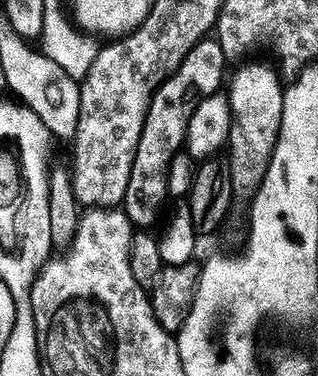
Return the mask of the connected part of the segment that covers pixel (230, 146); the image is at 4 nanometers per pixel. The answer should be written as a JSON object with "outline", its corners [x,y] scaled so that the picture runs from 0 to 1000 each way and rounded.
{"outline":[[[786,170],[745,176],[755,181],[733,199],[726,191],[723,218],[714,223],[720,231],[711,231],[717,277],[730,293],[730,330],[711,383],[711,431],[730,495],[730,548],[742,556],[777,553],[811,513],[843,457],[887,332],[896,223],[884,202],[858,181],[855,191],[830,173]]]}

